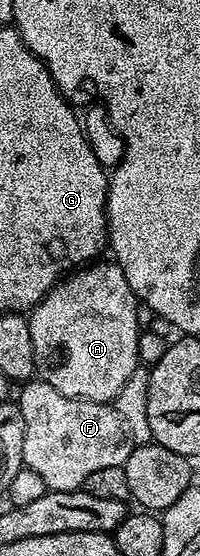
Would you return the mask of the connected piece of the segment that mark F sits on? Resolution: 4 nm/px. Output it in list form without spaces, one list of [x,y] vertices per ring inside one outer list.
[[[40,378],[21,384],[16,402],[24,417],[22,466],[44,480],[48,491],[77,491],[85,488],[88,477],[100,469],[125,464],[136,444],[114,405],[64,397]]]

